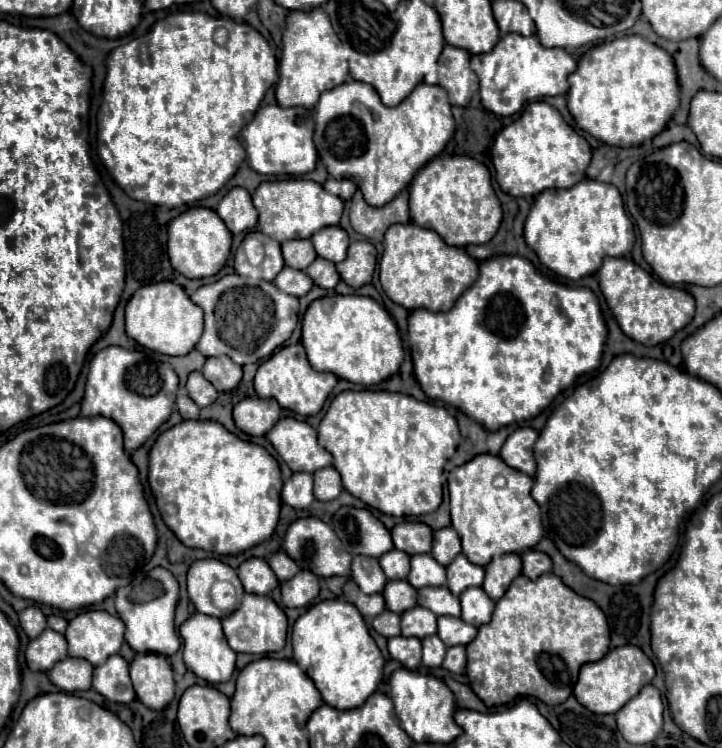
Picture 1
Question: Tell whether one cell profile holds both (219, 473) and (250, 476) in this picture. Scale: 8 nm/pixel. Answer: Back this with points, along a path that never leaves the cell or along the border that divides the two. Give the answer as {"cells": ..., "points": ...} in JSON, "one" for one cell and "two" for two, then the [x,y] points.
{"cells":"one","points":[[235,471]]}

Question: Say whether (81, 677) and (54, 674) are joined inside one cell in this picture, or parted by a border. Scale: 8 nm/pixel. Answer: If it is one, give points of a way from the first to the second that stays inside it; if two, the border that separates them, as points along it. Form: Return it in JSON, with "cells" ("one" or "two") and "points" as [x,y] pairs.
{"cells":"one","points":[[77,682]]}

